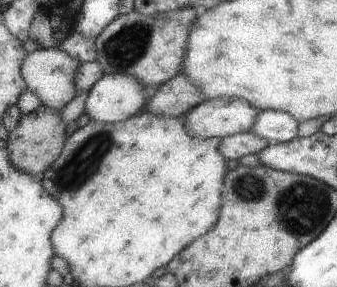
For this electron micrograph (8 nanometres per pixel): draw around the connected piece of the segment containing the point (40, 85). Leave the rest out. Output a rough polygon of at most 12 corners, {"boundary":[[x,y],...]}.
{"boundary":[[61,48],[30,53],[23,74],[46,106],[75,98],[79,62]]}

